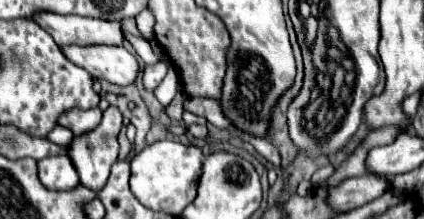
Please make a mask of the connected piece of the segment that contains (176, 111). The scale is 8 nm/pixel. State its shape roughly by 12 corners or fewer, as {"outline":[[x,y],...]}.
{"outline":[[182,87],[174,101],[166,107],[166,115],[174,121],[182,119],[182,103],[186,95],[182,95]]}

